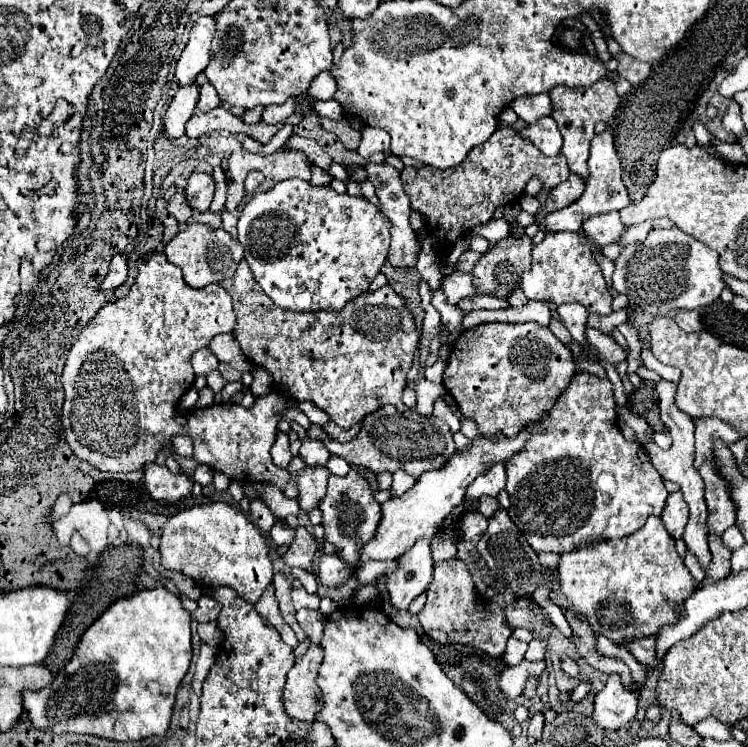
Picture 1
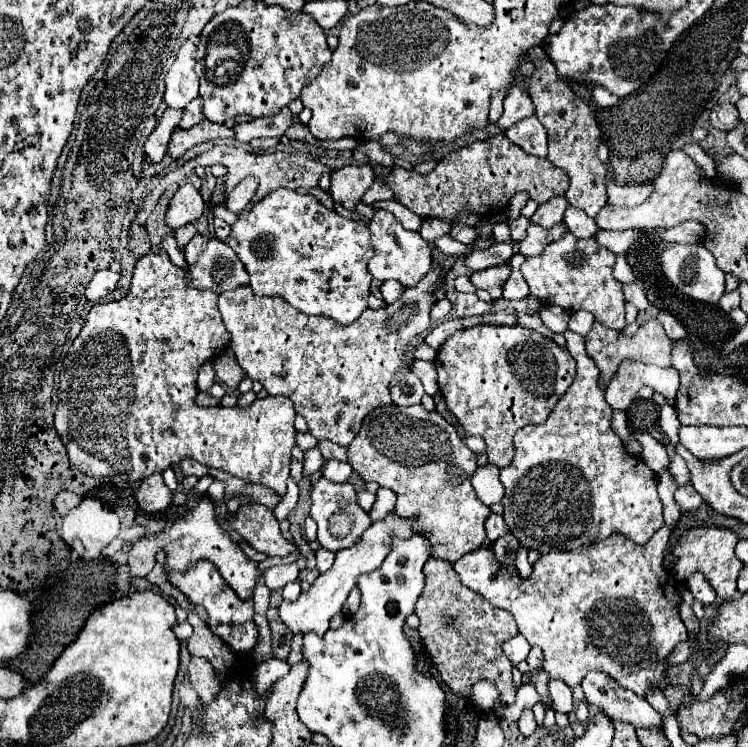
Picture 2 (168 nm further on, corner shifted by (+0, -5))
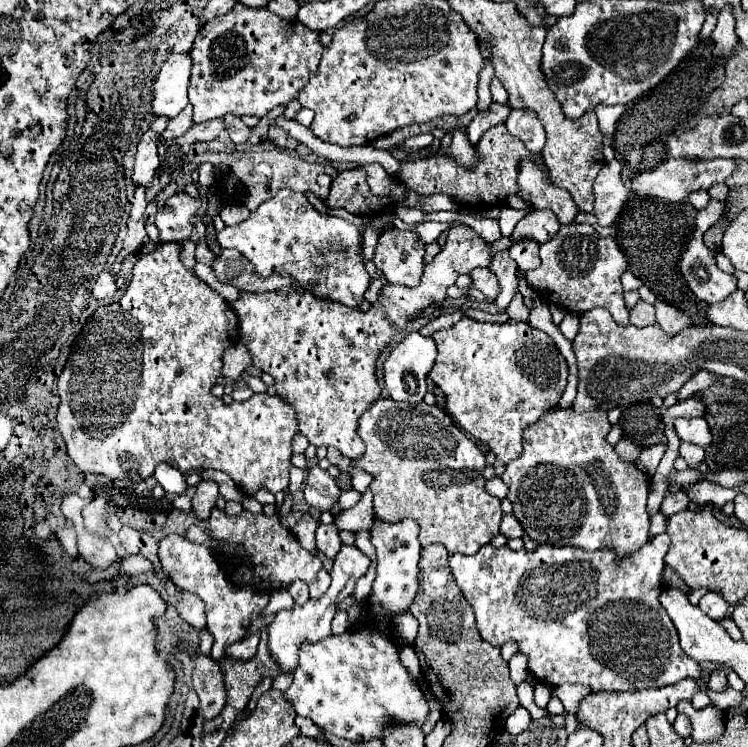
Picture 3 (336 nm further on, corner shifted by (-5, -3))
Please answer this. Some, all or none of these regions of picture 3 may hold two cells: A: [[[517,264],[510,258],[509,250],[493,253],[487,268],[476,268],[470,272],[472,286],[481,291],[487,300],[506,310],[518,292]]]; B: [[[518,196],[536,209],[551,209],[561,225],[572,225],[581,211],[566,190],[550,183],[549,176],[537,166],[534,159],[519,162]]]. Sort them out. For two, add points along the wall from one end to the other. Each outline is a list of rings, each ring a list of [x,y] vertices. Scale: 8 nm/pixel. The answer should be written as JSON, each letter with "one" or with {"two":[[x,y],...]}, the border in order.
{"A":{"two":[[486,268],[497,278],[499,283],[498,294],[492,301]]},"B":"one"}

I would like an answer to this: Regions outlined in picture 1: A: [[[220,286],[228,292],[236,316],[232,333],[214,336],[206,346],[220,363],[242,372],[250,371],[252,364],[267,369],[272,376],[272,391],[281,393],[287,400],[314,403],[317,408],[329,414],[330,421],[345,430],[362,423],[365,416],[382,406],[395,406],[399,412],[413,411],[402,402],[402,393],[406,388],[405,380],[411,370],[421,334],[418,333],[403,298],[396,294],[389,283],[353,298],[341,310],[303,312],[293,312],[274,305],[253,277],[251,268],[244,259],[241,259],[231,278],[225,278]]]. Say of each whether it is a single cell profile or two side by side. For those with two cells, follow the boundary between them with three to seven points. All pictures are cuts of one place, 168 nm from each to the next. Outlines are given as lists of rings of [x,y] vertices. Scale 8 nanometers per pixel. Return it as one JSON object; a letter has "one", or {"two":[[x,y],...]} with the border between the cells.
{"A":{"two":[[232,333],[242,353],[252,363]]}}

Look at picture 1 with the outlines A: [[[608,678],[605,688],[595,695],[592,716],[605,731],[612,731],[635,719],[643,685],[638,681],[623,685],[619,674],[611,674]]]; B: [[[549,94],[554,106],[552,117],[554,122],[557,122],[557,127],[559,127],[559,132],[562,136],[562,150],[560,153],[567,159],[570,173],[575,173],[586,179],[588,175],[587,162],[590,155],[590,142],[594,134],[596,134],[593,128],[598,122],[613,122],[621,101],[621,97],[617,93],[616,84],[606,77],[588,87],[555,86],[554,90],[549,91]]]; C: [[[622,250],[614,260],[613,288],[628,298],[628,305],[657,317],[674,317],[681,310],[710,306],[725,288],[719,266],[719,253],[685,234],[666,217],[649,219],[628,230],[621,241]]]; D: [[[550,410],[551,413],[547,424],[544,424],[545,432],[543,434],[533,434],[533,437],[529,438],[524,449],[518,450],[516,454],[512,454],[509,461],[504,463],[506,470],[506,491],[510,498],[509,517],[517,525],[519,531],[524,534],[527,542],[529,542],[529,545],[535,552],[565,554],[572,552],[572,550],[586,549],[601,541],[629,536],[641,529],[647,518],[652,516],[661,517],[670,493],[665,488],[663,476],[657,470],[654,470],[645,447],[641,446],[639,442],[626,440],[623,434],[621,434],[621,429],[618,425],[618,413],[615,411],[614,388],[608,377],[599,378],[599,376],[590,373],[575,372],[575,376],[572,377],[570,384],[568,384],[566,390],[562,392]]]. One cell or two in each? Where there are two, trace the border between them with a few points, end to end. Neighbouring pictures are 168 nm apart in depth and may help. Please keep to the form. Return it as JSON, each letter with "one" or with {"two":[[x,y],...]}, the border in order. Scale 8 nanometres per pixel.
{"A":"one","B":"one","C":{"two":[[673,226],[665,228],[655,227],[642,239],[622,247]]},"D":"one"}

